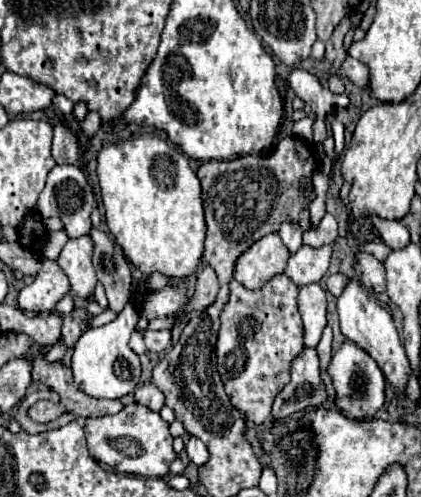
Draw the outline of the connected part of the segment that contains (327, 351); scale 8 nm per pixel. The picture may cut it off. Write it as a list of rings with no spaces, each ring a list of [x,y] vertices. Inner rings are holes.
[[[326,326],[325,330],[323,331],[321,340],[316,348],[320,360],[321,378],[326,385],[327,393],[330,397],[335,396],[335,391],[327,373],[327,368],[332,358],[332,340],[332,329],[329,326]]]

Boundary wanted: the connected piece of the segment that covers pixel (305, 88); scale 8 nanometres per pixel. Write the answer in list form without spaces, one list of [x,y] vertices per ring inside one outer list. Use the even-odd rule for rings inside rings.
[[[294,67],[288,73],[288,85],[294,89],[294,93],[312,107],[312,111],[318,117],[328,117],[332,111],[332,105],[340,105],[340,107],[348,107],[348,97],[346,95],[334,95],[328,91],[328,87],[324,87],[320,83],[320,79],[316,75],[312,75],[306,69],[298,69]]]

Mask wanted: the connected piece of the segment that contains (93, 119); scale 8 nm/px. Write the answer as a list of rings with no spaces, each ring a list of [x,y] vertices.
[[[90,111],[84,121],[80,121],[80,129],[82,129],[82,133],[84,133],[84,137],[86,137],[88,141],[90,141],[90,139],[94,137],[94,133],[100,129],[100,123],[102,123],[102,119],[100,119],[100,115],[94,113],[94,111]]]

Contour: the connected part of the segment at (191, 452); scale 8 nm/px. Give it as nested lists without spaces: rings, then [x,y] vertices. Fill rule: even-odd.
[[[190,437],[190,441],[186,443],[186,453],[188,453],[190,461],[192,461],[192,463],[196,463],[196,465],[206,463],[206,459],[210,457],[210,455],[208,455],[206,445],[204,445],[198,437]]]

